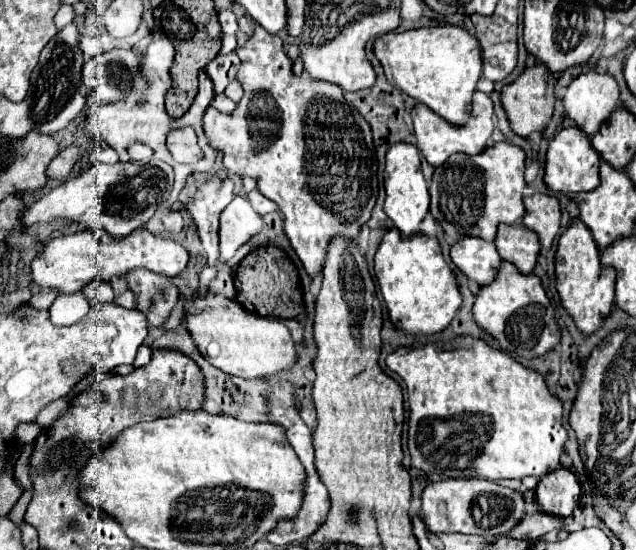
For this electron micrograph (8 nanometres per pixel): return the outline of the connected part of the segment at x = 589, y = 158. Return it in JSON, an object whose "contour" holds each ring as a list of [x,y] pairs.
{"contour":[[[574,124],[564,126],[558,130],[558,134],[554,136],[554,140],[548,146],[544,182],[550,190],[556,190],[556,192],[590,192],[600,182],[600,174],[598,174],[600,162],[602,162],[602,158],[594,150],[590,136],[586,136],[584,130],[580,130]]]}

